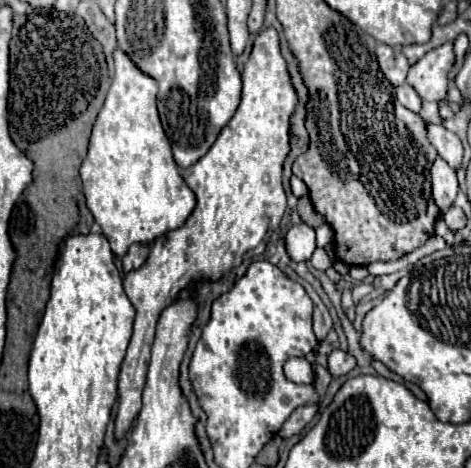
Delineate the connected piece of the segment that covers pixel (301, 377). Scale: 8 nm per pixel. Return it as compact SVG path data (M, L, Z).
M294 357L286 361L286 377L294 383L312 383L314 381L314 373L312 373L312 363L304 357Z

